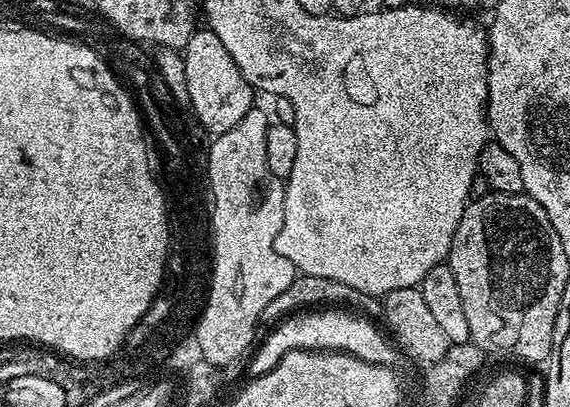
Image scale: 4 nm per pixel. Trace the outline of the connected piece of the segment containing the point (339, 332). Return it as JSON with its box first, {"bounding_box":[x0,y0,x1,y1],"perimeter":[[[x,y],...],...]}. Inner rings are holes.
{"bounding_box":[247,308,394,377],"perimeter":[[[311,308],[298,311],[282,319],[274,330],[256,350],[247,368],[250,377],[259,377],[269,373],[290,351],[293,350],[329,350],[349,354],[353,358],[362,357],[375,362],[383,362],[383,352],[391,352],[394,343],[388,340],[384,331],[371,323],[368,317],[357,315],[342,308]]]}

